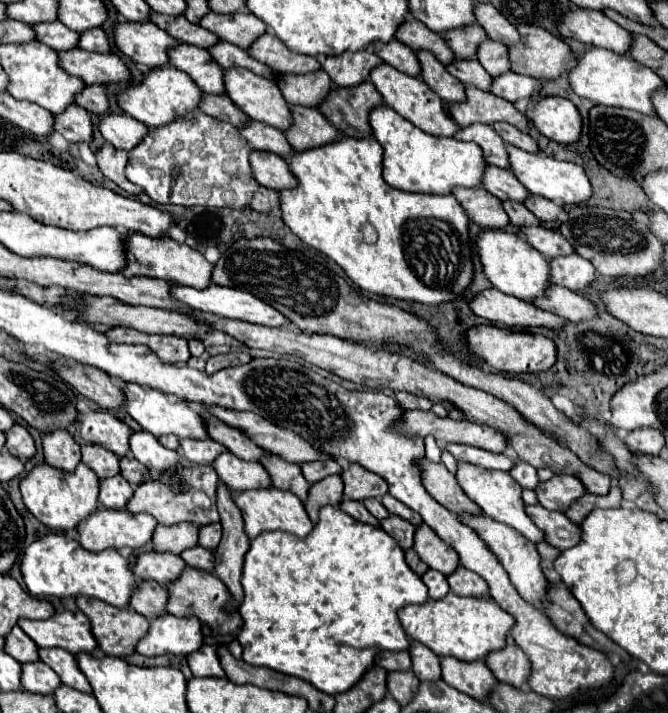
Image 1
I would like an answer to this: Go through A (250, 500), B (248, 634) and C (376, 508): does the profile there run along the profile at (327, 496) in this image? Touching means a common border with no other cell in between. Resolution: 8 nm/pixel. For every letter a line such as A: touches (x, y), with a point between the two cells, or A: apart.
A: touches (307, 514)
B: touches (323, 507)
C: apart

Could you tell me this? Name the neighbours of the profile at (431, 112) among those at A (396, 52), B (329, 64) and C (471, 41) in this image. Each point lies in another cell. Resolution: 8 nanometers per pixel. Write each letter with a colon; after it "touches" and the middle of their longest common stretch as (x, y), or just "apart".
A: touches (402, 71)
B: touches (373, 69)
C: apart

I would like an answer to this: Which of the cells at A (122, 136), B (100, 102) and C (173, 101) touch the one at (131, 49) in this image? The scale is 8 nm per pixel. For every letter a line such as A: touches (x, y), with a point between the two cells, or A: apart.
A: apart
B: apart
C: touches (160, 67)

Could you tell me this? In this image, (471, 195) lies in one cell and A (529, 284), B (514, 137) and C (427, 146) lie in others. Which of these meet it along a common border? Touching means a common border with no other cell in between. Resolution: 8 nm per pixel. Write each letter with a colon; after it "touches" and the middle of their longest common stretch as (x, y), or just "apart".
A: touches (493, 229)
B: apart
C: touches (465, 187)

